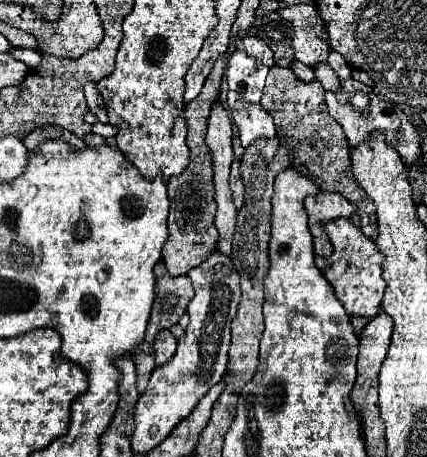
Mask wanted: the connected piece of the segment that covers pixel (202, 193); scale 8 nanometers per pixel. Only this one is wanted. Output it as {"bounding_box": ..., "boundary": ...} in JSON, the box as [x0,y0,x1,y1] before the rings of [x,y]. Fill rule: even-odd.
{"bounding_box":[162,52,230,276],"boundary":[[[230,52],[220,54],[218,60],[214,62],[212,72],[208,74],[200,94],[186,104],[186,122],[188,122],[188,148],[190,148],[190,164],[188,168],[168,180],[168,200],[170,200],[170,214],[168,214],[168,230],[170,236],[162,246],[162,260],[166,264],[166,270],[172,276],[186,274],[192,266],[198,266],[200,262],[206,260],[216,250],[216,240],[218,240],[218,230],[214,228],[214,214],[216,214],[216,202],[214,202],[214,182],[212,182],[212,156],[208,152],[208,146],[204,142],[206,138],[206,126],[208,126],[208,116],[218,100],[220,94],[220,82],[222,82],[222,72],[226,70],[226,62],[230,58]]]}

